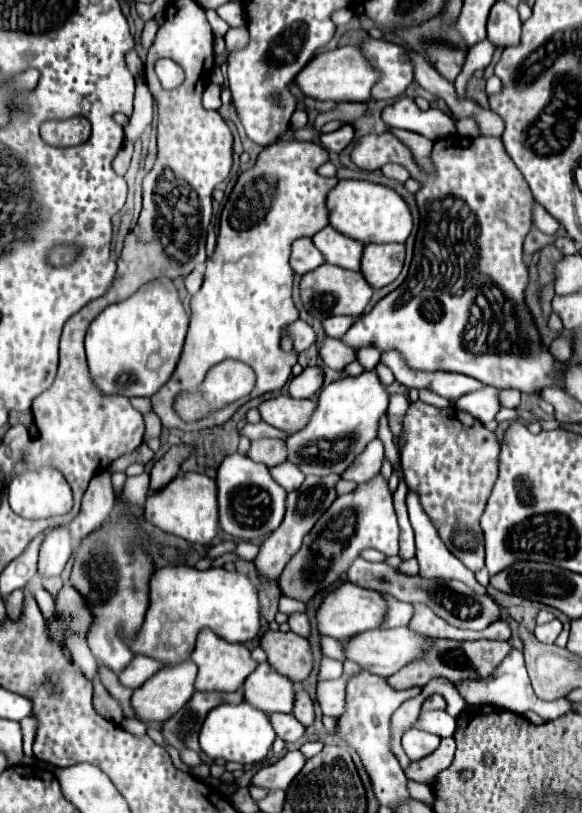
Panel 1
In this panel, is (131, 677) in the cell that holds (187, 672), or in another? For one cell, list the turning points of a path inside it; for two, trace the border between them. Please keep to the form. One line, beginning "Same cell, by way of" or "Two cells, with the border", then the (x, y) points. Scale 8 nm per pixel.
Two cells, with the border (134, 690), (141, 687), (147, 679), (153, 677), (158, 670), (164, 670), (166, 666)

